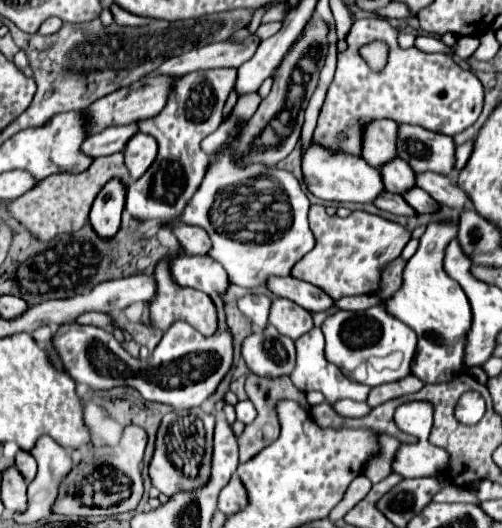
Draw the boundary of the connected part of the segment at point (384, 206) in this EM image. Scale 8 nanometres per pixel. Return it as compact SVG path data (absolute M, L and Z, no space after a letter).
M384 192L374 204L380 210L388 210L396 216L416 216L416 210L402 196L396 196L396 194L390 194L390 192Z

